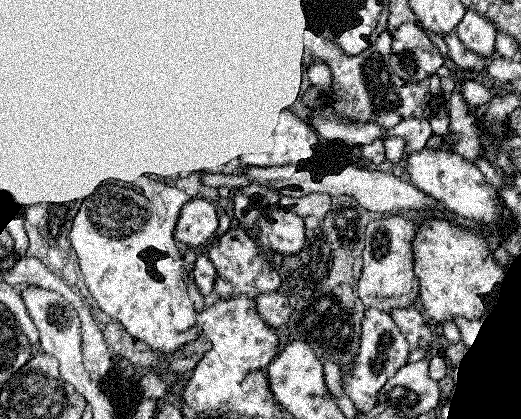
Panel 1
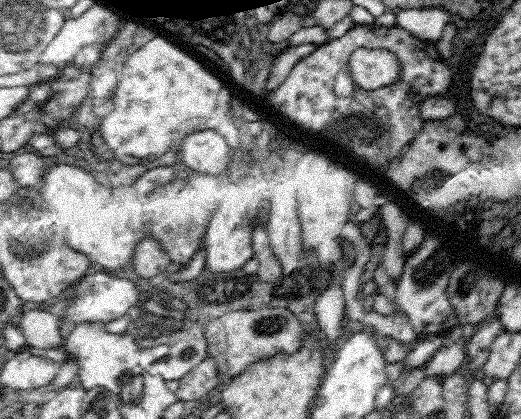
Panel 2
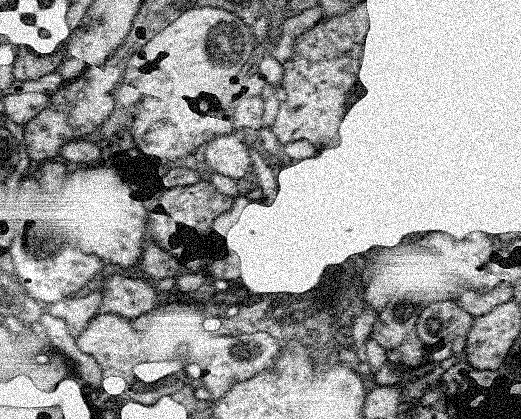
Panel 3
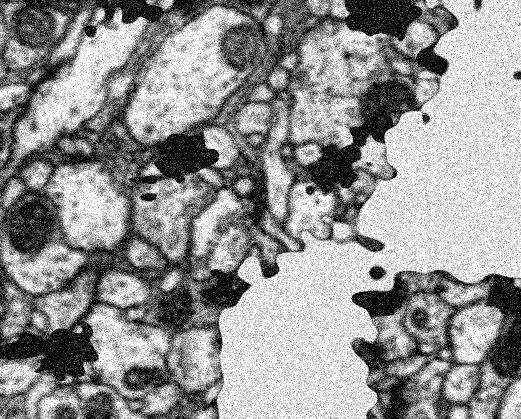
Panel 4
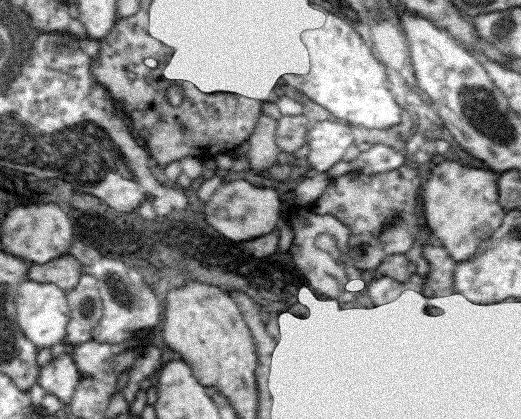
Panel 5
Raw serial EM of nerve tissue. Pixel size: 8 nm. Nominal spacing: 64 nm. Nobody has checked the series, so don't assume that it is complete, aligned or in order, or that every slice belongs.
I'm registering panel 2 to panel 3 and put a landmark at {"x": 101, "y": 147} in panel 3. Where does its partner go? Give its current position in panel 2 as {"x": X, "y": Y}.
{"x": 75, "y": 140}

